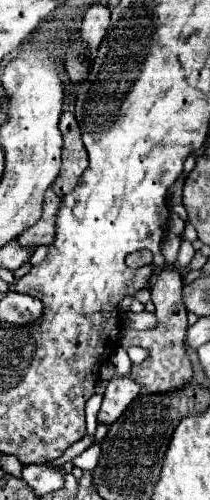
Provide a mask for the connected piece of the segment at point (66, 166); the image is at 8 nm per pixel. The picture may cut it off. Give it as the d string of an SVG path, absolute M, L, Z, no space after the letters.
M64 112L60 116L60 130L64 136L64 148L62 148L62 168L58 178L54 180L54 192L64 196L74 190L78 180L82 178L82 172L88 168L88 154L80 138L80 128L72 112Z

